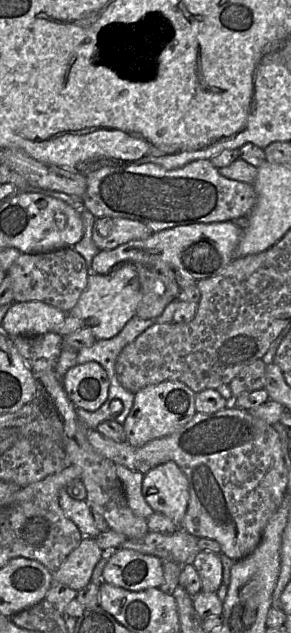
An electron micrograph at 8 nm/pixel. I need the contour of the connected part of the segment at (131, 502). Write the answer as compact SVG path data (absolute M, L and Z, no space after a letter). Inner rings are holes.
M115 464L115 469L122 483L128 506L135 515L147 519L154 511L145 501L142 494L141 488L144 474L121 464Z

